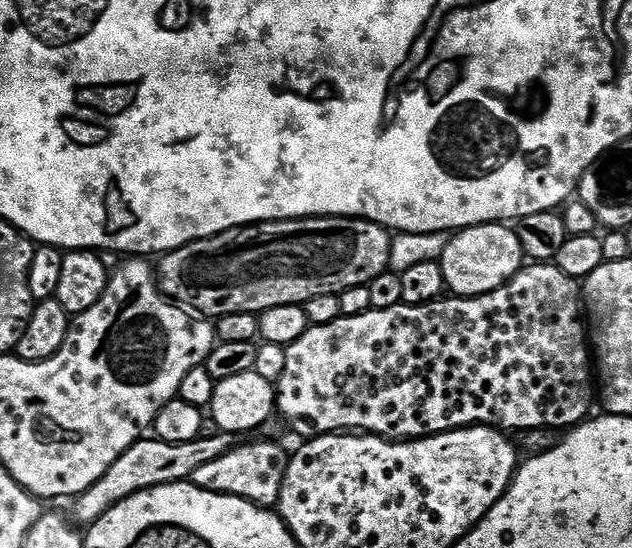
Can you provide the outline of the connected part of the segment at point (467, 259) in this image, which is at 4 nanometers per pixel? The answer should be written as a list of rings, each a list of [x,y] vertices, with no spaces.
[[[483,223],[455,232],[449,238],[439,262],[445,288],[453,291],[453,296],[471,297],[485,295],[508,283],[525,266],[526,256],[511,226],[504,223]]]

